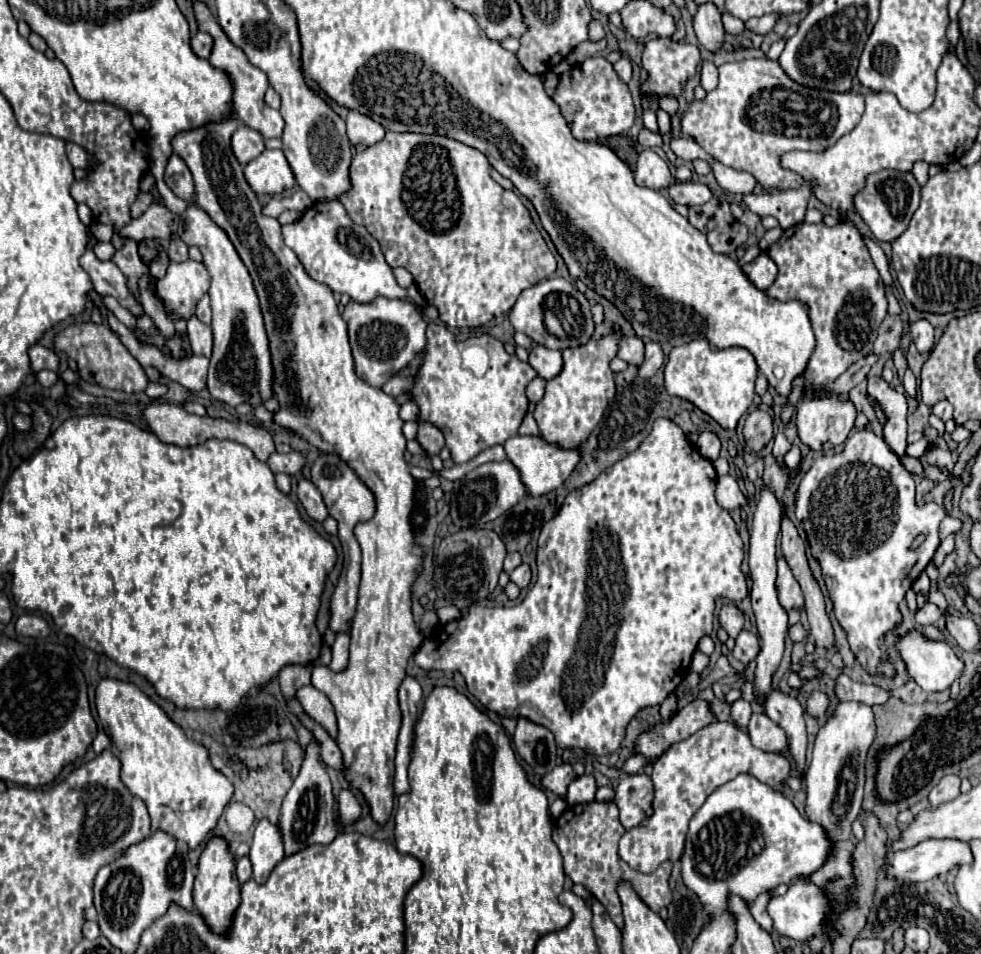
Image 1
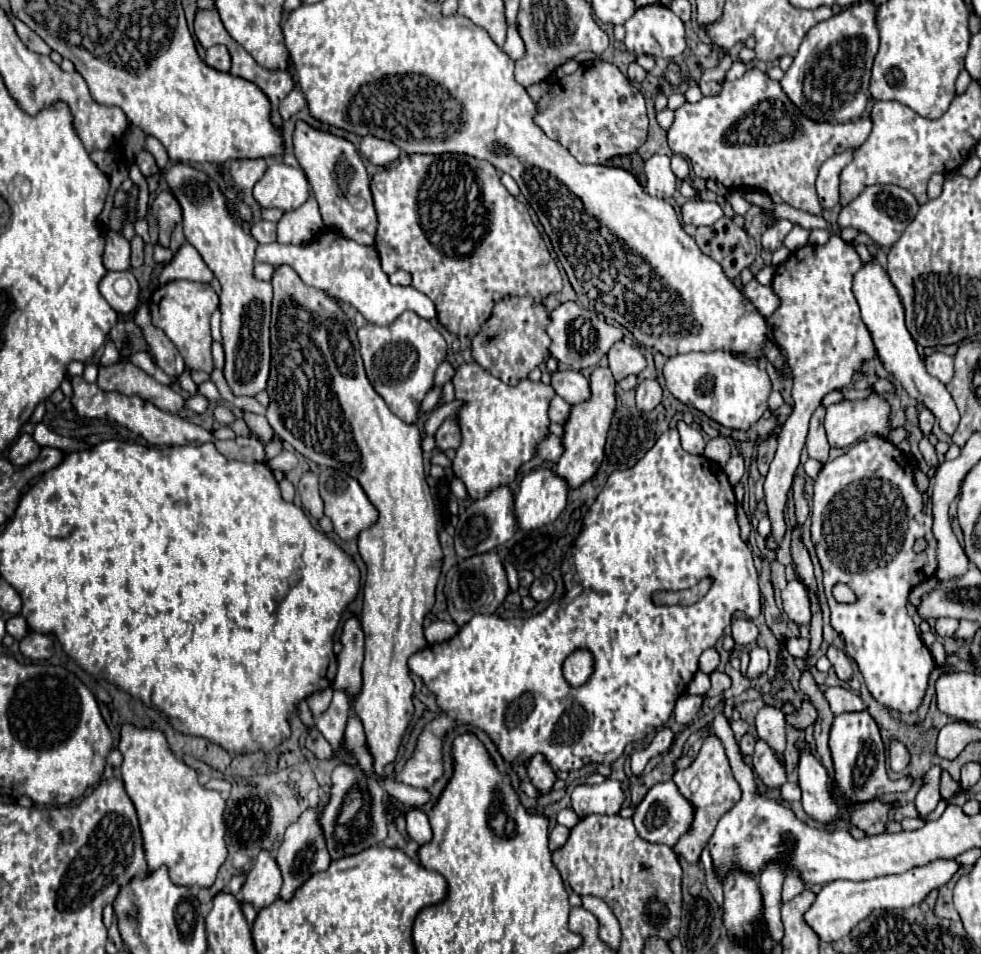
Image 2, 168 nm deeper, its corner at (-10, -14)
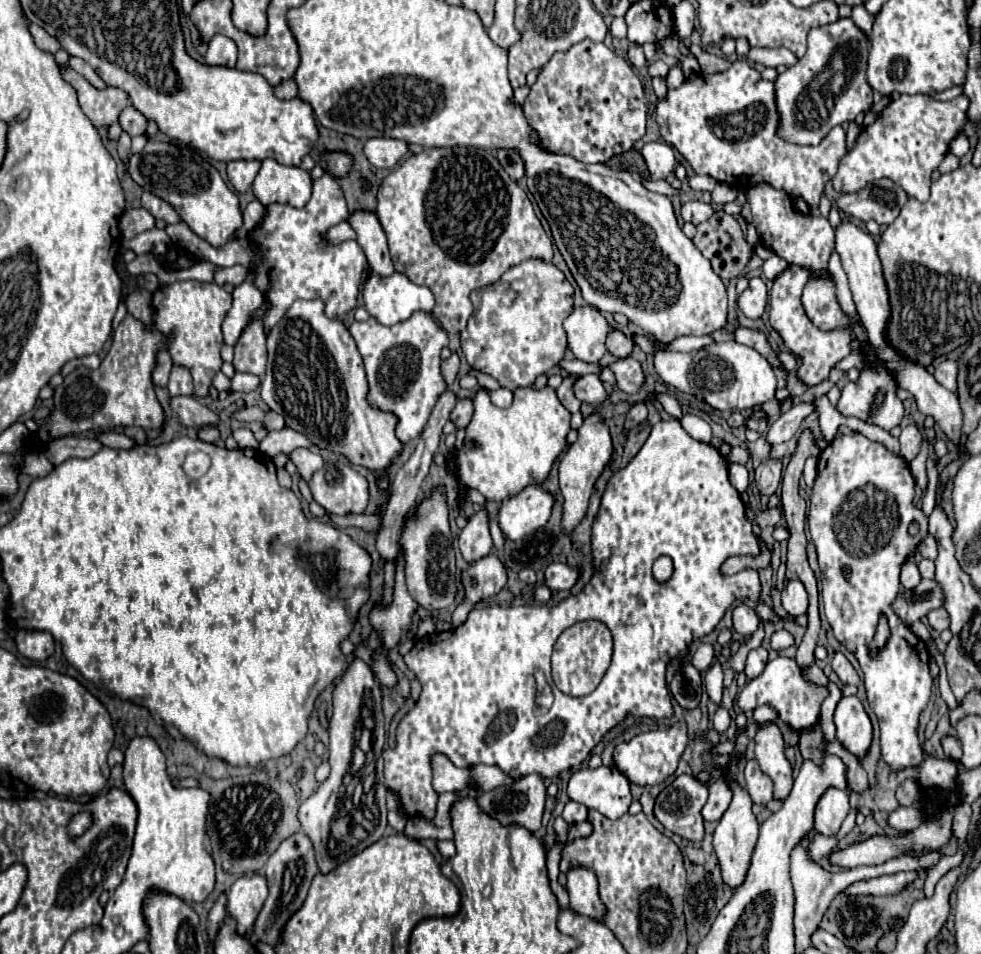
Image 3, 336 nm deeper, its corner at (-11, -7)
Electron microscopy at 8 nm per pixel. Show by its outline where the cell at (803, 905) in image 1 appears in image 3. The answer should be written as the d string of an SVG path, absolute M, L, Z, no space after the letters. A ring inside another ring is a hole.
M896 872L888 876L878 876L862 882L850 884L844 894L848 896L896 896L904 892L914 880L918 878L918 872Z

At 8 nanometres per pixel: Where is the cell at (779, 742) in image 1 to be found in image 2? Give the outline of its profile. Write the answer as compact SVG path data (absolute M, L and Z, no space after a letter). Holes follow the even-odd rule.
M757 741L755 745L753 771L767 789L781 789L781 785L787 781L785 767L779 763L779 757L773 753L773 749L769 749L769 745L763 741Z

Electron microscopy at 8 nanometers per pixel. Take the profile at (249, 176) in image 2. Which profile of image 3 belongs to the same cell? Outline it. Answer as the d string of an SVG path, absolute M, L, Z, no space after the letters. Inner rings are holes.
M234 160L234 162L228 162L228 180L236 188L236 192L246 192L252 186L258 170L260 170L258 160Z

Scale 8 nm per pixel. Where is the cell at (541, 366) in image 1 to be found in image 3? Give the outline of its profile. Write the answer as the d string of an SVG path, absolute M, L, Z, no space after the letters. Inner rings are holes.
M586 374L586 376L578 376L574 382L574 394L580 402L588 402L588 404L602 404L606 400L606 390L600 382L600 378L596 374Z

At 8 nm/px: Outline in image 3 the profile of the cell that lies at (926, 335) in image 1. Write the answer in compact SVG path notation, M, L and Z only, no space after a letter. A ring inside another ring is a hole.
M944 360L936 366L934 370L934 378L948 390L956 390L956 372L958 372L958 366L954 360Z

